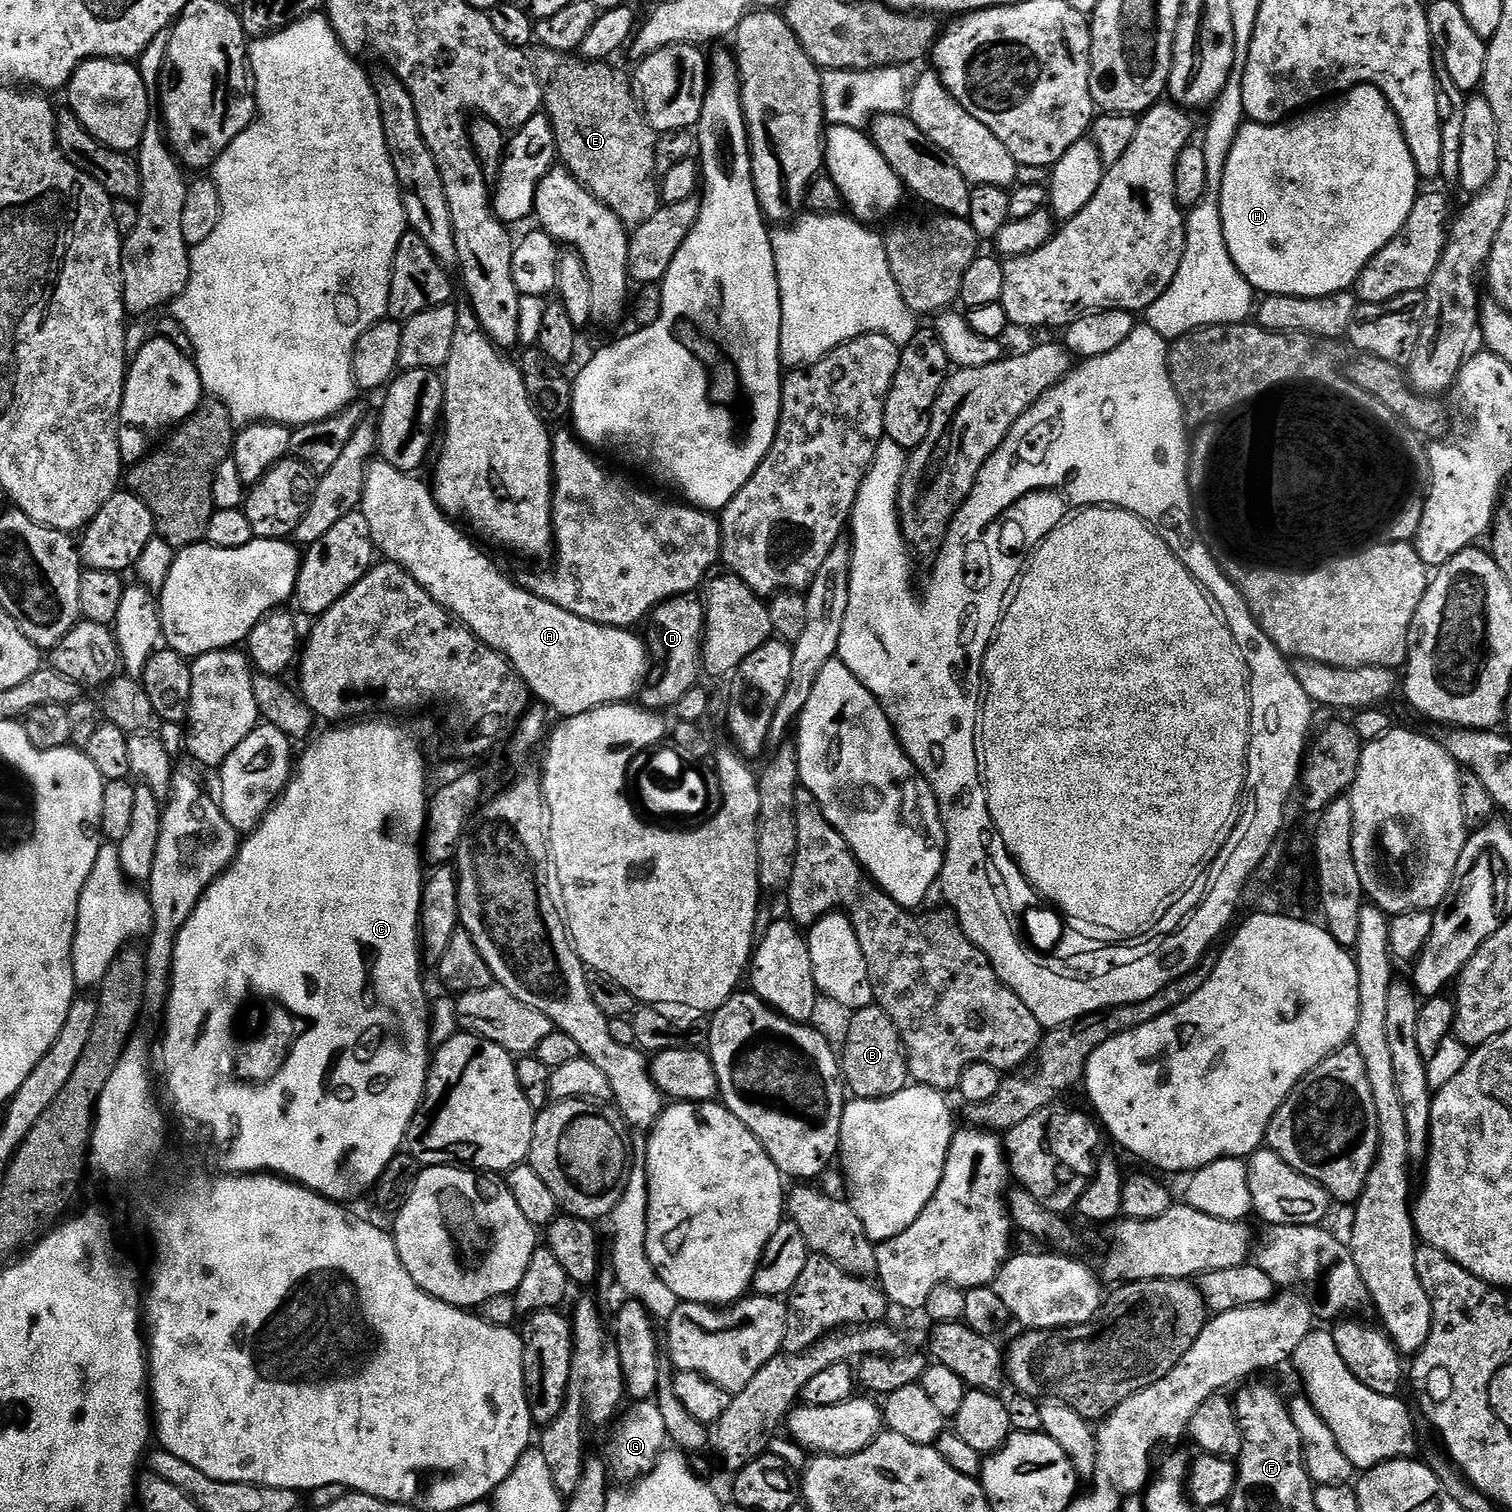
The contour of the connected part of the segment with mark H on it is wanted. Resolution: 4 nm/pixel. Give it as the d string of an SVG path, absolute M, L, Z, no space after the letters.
M1359 84L1349 92L1341 92L1329 99L1323 106L1313 107L1295 117L1296 128L1284 128L1283 123L1254 124L1245 123L1238 138L1234 142L1234 150L1230 150L1230 158L1226 162L1226 170L1222 178L1222 194L1220 209L1226 234L1226 246L1230 250L1230 258L1234 258L1234 266L1251 282L1257 293L1269 296L1329 296L1335 292L1347 292L1355 285L1358 274L1402 230L1402 226L1410 218L1410 210L1414 210L1414 202L1422 181L1414 166L1414 158L1410 154L1410 146L1404 137L1400 119L1390 102L1373 84Z

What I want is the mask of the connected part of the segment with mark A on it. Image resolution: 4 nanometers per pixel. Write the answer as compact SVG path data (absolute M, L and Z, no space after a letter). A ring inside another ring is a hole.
M379 458L373 459L368 465L367 472L364 473L364 493L360 499L359 511L364 513L366 522L370 522L370 534L372 542L377 553L380 552L385 561L390 564L396 564L402 570L406 570L406 574L410 574L410 578L414 578L414 582L418 582L418 586L422 586L422 590L426 590L426 594L430 594L430 598L434 598L434 602L438 602L438 606L442 606L456 619L461 620L463 624L469 628L476 639L486 642L486 646L490 646L494 650L501 652L506 659L512 664L512 668L528 685L528 691L533 697L536 696L541 705L545 709L557 712L557 717L577 716L578 714L586 714L595 708L601 708L607 704L623 704L631 701L633 697L643 688L645 680L648 679L650 671L650 657L648 655L648 645L643 639L640 640L635 635L635 631L627 628L615 628L614 626L606 626L599 624L593 620L586 618L578 618L578 614L570 614L570 610L562 610L562 606L554 606L554 602L550 602L541 596L535 596L533 592L528 591L527 587L515 584L508 576L503 576L494 565L491 564L489 558L484 554L483 550L478 548L468 537L463 536L458 529L455 528L453 521L444 515L444 511L436 505L435 495L427 483L420 481L421 477L416 474L409 474L398 470L394 466L390 466L384 460Z

